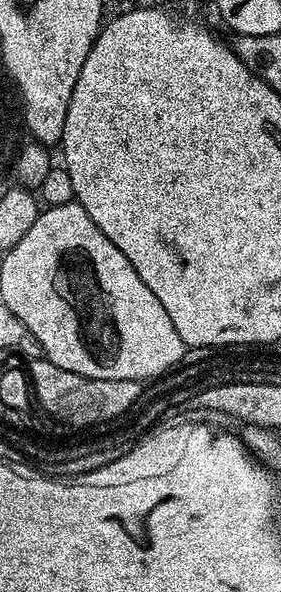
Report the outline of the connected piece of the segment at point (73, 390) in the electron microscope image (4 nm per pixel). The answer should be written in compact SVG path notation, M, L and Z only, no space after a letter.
M33 359L27 366L28 382L32 396L41 404L45 413L50 413L57 421L65 425L101 425L104 421L113 421L121 417L141 397L142 382L123 379L91 379L75 375L75 371L63 371L55 363L44 359Z

